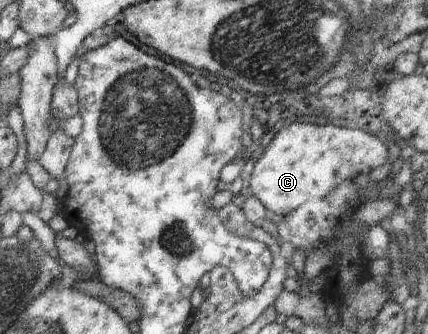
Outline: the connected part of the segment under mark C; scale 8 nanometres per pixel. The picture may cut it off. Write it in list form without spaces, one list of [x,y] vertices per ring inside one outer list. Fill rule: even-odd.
[[[301,118],[301,120],[292,121],[289,126],[278,130],[273,140],[261,153],[246,182],[246,185],[251,188],[253,197],[260,200],[267,210],[281,214],[283,217],[310,198],[324,197],[349,177],[369,174],[371,169],[383,166],[389,158],[386,145],[375,135],[359,127],[352,125],[338,127],[334,124],[307,124],[307,122],[309,120]]]

